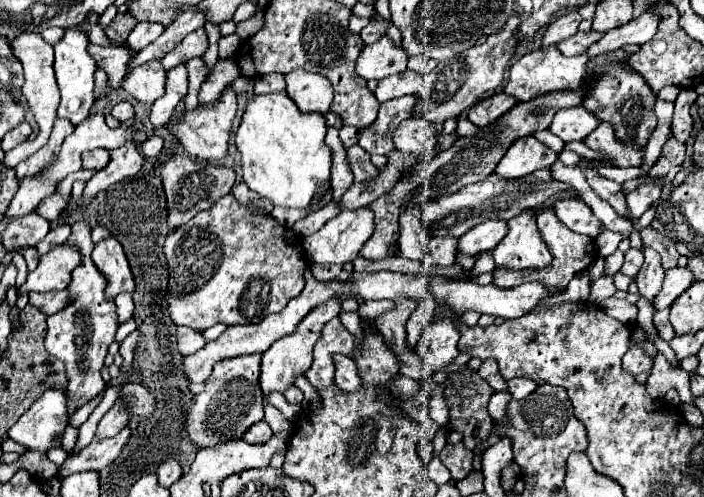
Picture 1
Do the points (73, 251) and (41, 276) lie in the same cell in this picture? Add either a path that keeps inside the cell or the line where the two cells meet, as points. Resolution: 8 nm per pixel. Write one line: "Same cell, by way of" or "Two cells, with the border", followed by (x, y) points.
Same cell, by way of (56, 263)

